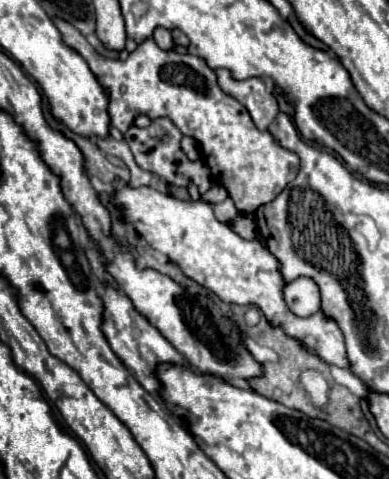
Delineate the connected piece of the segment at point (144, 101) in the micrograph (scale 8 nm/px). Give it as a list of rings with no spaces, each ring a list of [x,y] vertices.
[[[58,17],[52,21],[62,33],[64,43],[86,59],[92,73],[108,91],[108,113],[112,125],[120,133],[126,133],[138,115],[148,115],[150,119],[172,119],[184,135],[190,135],[200,143],[204,163],[210,167],[212,177],[224,183],[222,187],[228,191],[240,213],[254,213],[262,203],[272,201],[298,175],[298,155],[280,147],[270,133],[258,131],[246,107],[218,87],[212,69],[196,55],[162,51],[154,41],[146,39],[126,61],[108,59],[98,55],[74,25]]]

